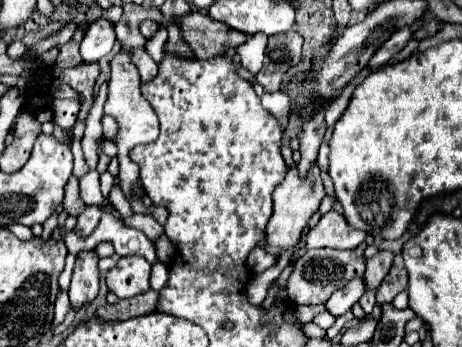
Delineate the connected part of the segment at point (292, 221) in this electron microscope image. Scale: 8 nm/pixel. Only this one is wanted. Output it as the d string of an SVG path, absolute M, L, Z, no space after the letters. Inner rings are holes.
M317 162L313 164L313 168L309 168L309 172L305 176L299 176L295 164L291 168L287 168L285 180L281 184L277 184L277 188L273 192L273 216L267 224L267 246L265 246L265 250L275 254L275 256L281 256L283 250L297 246L303 228L307 226L309 218L317 212L323 196L325 196L325 188L323 188L321 170L319 170Z

